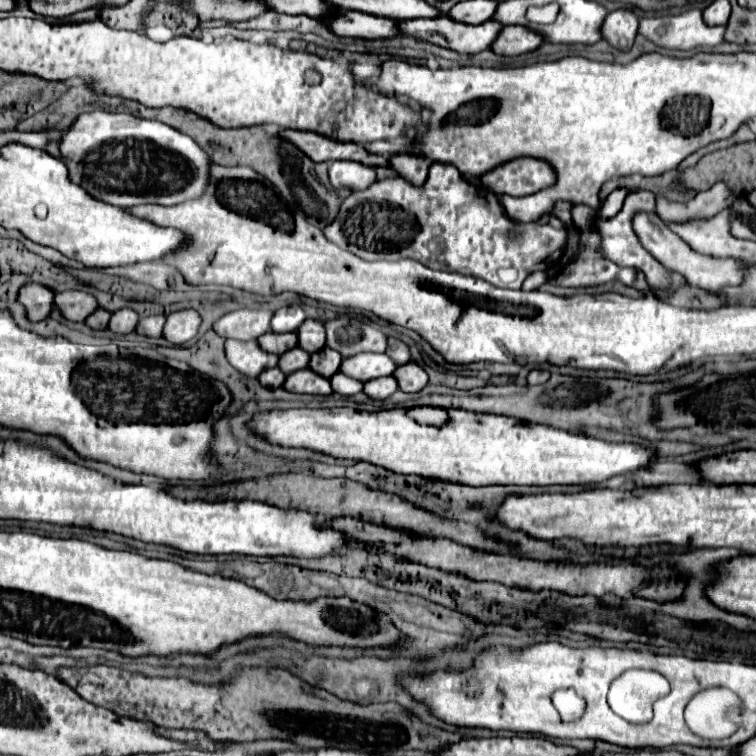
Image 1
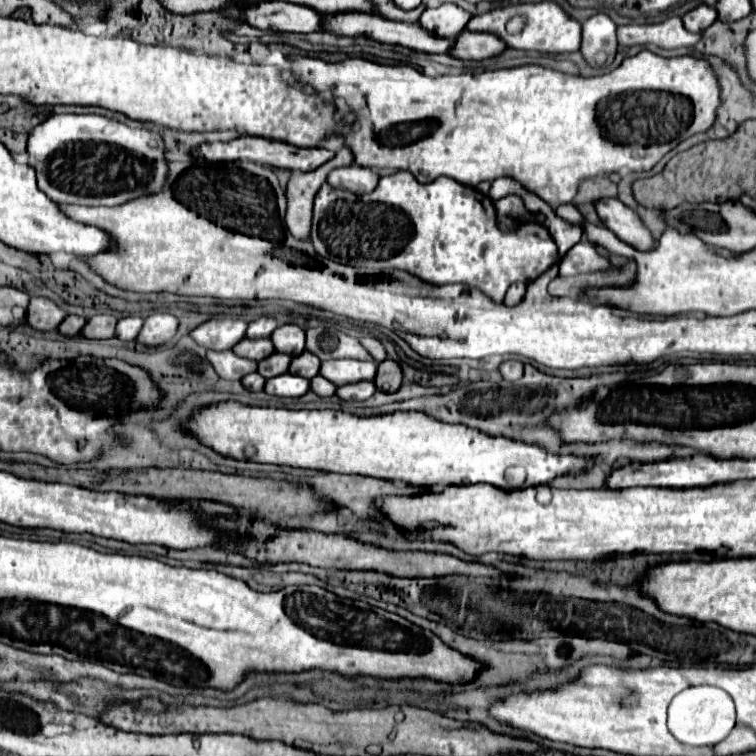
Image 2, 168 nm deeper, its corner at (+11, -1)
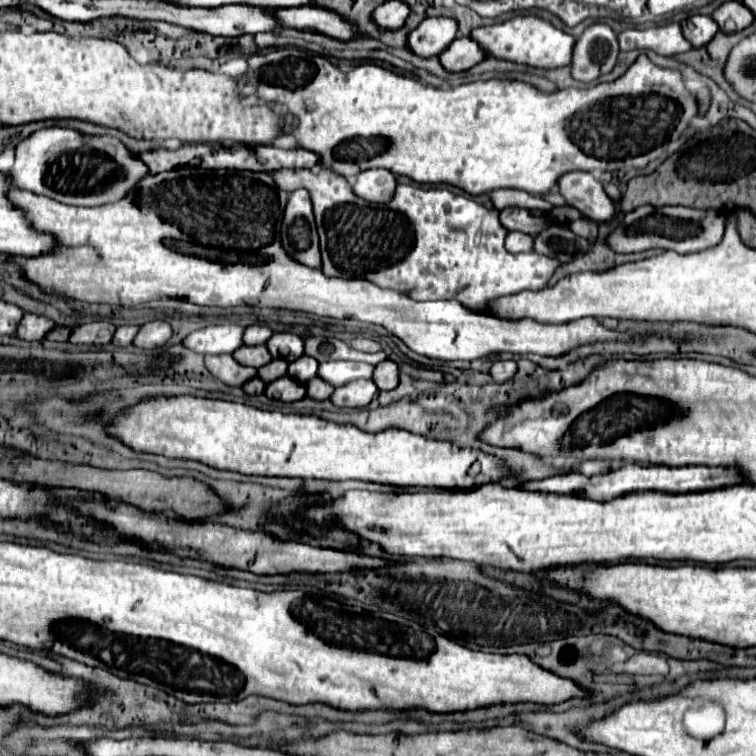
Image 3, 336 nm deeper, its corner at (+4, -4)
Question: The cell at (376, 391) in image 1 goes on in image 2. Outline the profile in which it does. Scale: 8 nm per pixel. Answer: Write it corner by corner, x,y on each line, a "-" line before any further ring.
359,381
359,383
349,383
343,387
337,387
337,397
343,401
365,401
375,393
375,383
373,381

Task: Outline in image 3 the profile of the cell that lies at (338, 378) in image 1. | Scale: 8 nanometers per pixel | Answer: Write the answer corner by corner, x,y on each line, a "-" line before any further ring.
312,378
308,384
306,384
306,392
310,398
314,400
328,400
334,392
334,386
326,384
322,378

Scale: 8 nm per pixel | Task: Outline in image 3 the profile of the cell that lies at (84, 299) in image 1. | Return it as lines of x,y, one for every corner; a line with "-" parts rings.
26,314
20,322
18,328
18,336
22,340
44,340
46,334
54,328
54,320
46,318
46,316
38,316
38,314

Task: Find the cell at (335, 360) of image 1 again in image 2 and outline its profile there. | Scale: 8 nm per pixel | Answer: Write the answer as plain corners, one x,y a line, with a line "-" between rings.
305,351
305,353
301,353
301,355
291,359
289,373
305,377
305,379
313,379
319,373
319,367
321,367
321,361
313,353

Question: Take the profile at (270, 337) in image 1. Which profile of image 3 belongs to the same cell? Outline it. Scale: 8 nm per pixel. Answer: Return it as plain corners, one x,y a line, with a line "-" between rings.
262,344
262,346
240,346
234,354
232,354
240,364
244,366
254,366
254,368
260,368
264,364
268,364
272,360
268,348

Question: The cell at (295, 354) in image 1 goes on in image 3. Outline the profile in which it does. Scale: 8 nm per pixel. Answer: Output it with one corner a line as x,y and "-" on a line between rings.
272,360
272,362
268,362
266,366
258,368
258,376
260,376
266,384
270,384
270,382
282,378
282,376
286,376
286,372
288,372
288,362
284,362
284,360

